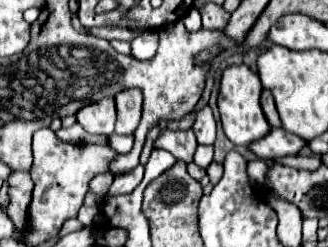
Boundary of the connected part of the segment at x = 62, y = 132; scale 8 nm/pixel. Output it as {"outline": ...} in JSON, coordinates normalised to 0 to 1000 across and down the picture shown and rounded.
{"outline":[[[226,502],[213,518],[183,518],[171,534],[183,567],[201,567],[213,583],[323,583],[323,551],[287,551],[268,543],[244,502]]]}

